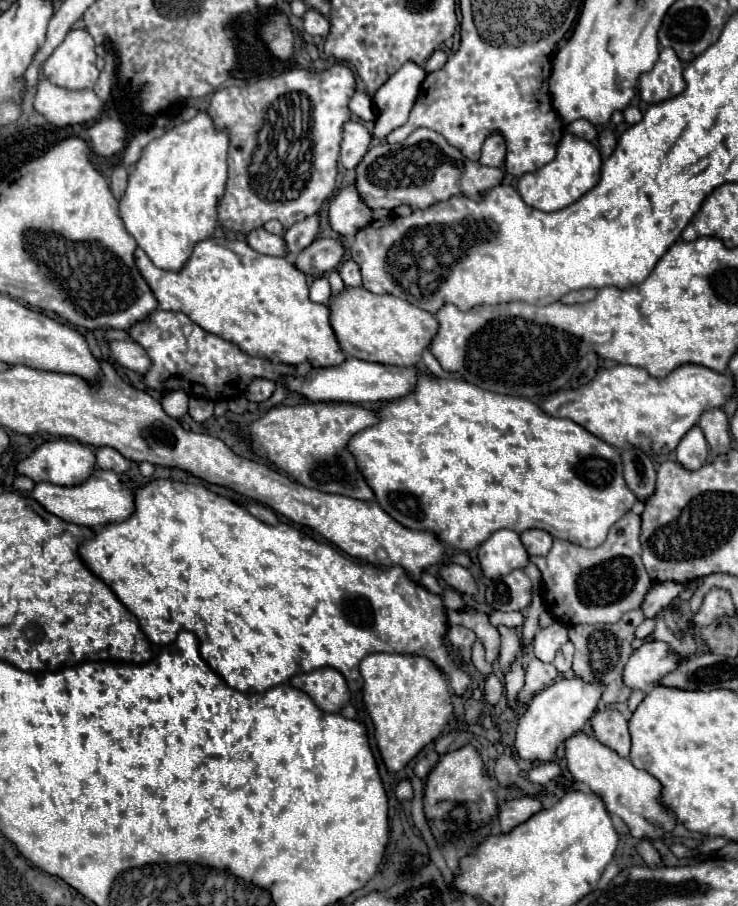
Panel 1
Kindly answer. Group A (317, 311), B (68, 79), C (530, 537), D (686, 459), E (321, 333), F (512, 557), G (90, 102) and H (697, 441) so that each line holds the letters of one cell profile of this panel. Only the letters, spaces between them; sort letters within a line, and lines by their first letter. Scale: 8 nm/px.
A E
B
C
D H
F
G

